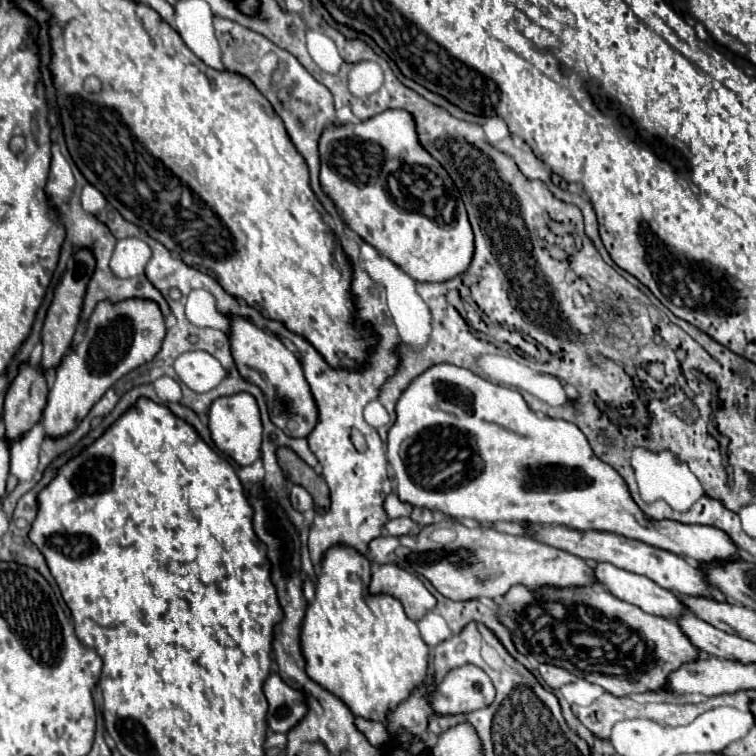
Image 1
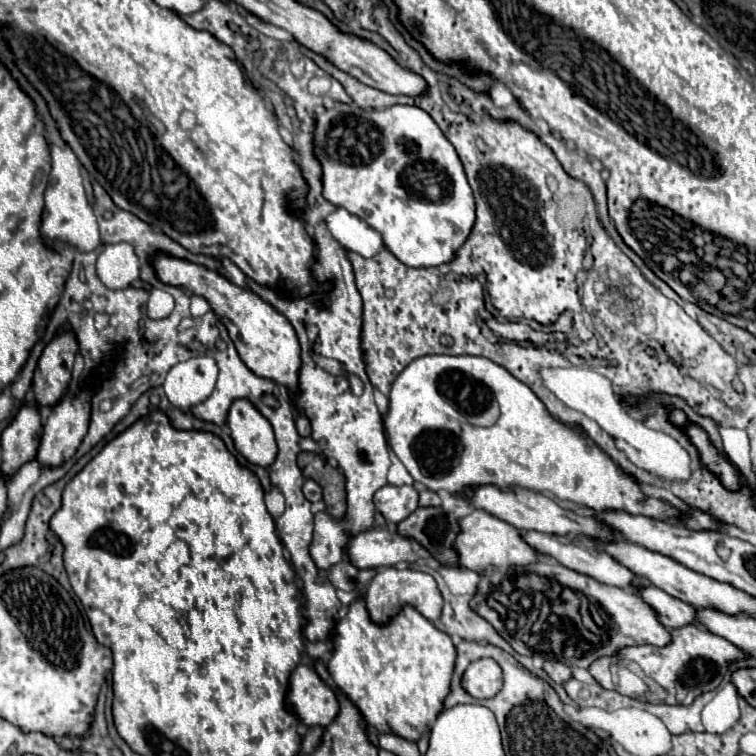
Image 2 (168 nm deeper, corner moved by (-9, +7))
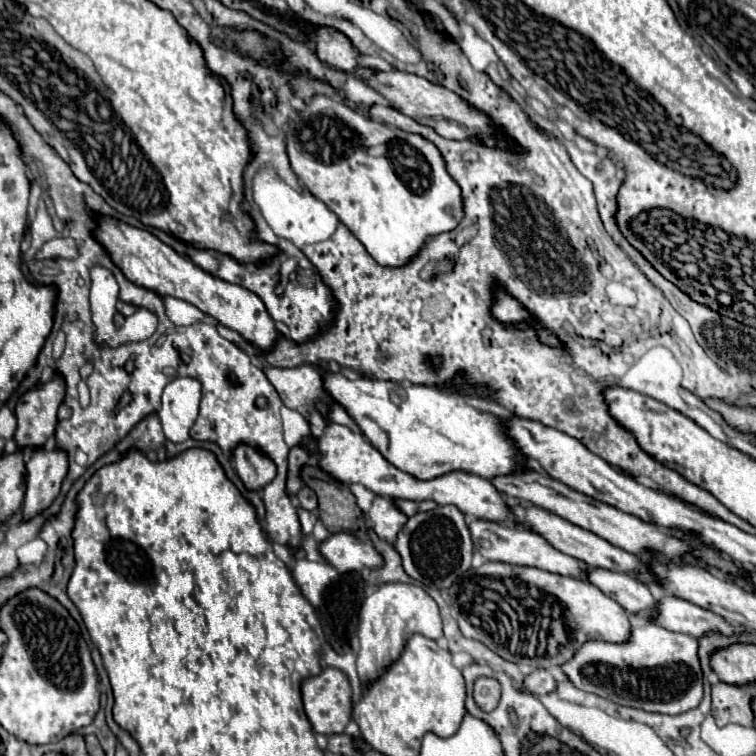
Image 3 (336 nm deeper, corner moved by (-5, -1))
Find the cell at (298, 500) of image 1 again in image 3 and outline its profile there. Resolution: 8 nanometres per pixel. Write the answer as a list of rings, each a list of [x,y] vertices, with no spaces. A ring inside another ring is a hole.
[[[302,487],[300,491],[298,491],[298,503],[300,503],[300,507],[304,507],[304,509],[308,509],[308,511],[312,511],[312,509],[316,509],[318,507],[318,501],[316,501],[316,495],[314,495],[314,491],[310,489],[310,487]]]

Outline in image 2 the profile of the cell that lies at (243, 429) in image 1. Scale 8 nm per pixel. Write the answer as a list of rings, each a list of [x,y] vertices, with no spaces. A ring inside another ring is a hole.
[[[234,401],[228,413],[228,427],[236,449],[254,465],[270,467],[276,459],[278,447],[274,429],[250,401]]]

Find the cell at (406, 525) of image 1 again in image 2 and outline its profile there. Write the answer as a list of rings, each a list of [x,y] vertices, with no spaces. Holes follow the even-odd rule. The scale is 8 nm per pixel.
[[[418,507],[410,517],[398,523],[402,537],[414,539],[430,553],[430,559],[440,567],[460,567],[454,541],[460,533],[458,517],[446,513],[442,507]]]

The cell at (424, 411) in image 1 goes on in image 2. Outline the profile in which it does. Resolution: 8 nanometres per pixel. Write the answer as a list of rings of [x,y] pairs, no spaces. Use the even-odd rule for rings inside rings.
[[[426,355],[416,361],[412,361],[392,383],[392,389],[388,393],[388,411],[384,417],[384,427],[388,435],[388,443],[392,451],[398,455],[398,459],[406,465],[408,473],[414,477],[414,481],[424,483],[432,491],[450,491],[450,493],[462,493],[474,485],[496,485],[500,489],[508,489],[510,485],[520,485],[526,489],[534,489],[546,495],[556,497],[558,501],[576,503],[582,507],[590,507],[592,511],[604,511],[604,509],[622,509],[634,515],[646,515],[654,519],[674,519],[674,513],[678,509],[672,509],[660,499],[646,497],[634,479],[628,475],[622,475],[622,471],[614,461],[610,461],[600,447],[594,447],[592,451],[586,449],[586,441],[574,433],[572,427],[554,421],[550,413],[546,413],[546,407],[534,391],[512,377],[502,365],[476,355]],[[474,391],[488,391],[498,407],[500,417],[490,427],[478,427],[466,421],[464,409],[468,403],[480,403],[482,395],[474,395]]]

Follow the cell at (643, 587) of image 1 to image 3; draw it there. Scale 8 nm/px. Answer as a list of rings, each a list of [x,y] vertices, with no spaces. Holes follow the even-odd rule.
[[[474,521],[470,523],[470,533],[474,547],[490,561],[500,561],[500,563],[510,563],[510,565],[522,565],[522,567],[536,567],[544,569],[550,573],[558,575],[568,575],[574,579],[584,579],[588,581],[588,567],[578,561],[576,557],[570,557],[566,553],[558,553],[542,535],[526,529],[526,527],[516,527],[516,525],[504,525],[504,523],[490,523],[490,521]]]

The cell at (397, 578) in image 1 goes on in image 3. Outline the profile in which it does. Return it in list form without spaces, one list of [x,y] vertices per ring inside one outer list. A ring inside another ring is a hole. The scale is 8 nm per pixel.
[[[382,583],[376,591],[372,591],[360,609],[358,637],[358,675],[362,685],[380,677],[384,669],[398,659],[404,643],[412,633],[420,633],[430,639],[442,637],[442,619],[436,601],[420,587],[412,583]]]

